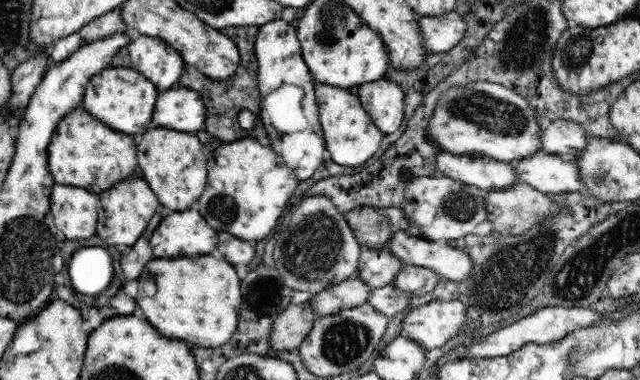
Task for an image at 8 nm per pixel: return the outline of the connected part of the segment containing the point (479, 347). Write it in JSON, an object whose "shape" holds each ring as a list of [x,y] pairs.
{"shape":[[[552,306],[552,308],[542,308],[502,330],[492,332],[490,336],[486,336],[486,342],[476,342],[468,348],[468,354],[458,354],[460,358],[480,360],[482,358],[495,358],[496,356],[508,356],[516,350],[520,350],[526,344],[550,344],[563,339],[571,330],[578,327],[587,327],[595,325],[600,319],[601,314],[588,308],[560,308],[560,306]]]}

